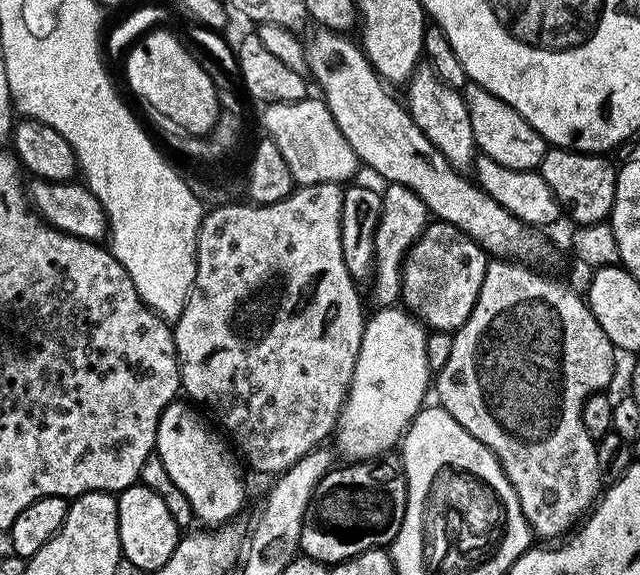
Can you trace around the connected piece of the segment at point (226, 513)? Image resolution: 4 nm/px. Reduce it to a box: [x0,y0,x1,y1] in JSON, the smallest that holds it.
[154,399,244,527]

